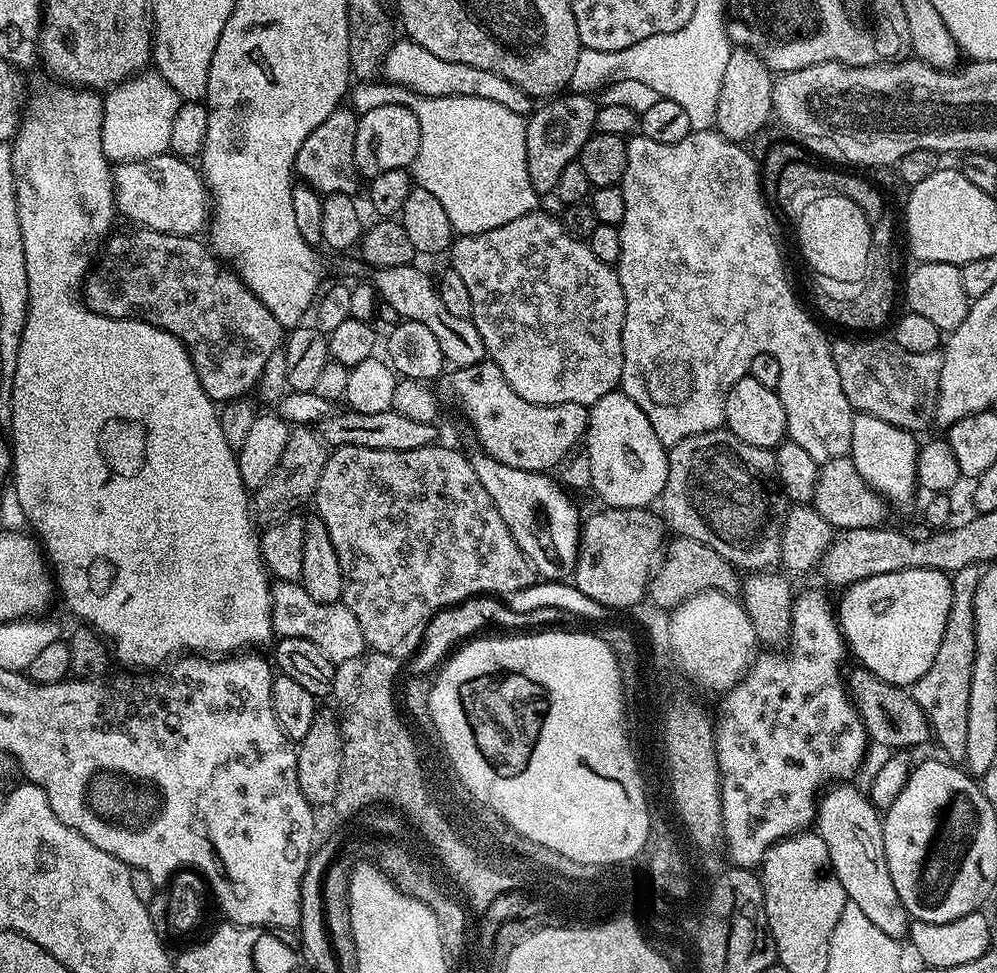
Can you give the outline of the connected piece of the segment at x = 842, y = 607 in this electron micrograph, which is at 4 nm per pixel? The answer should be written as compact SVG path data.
M911 568L910 570L898 570L894 574L878 574L874 578L859 580L852 585L845 587L840 596L840 604L835 605L834 611L837 620L840 621L840 633L844 635L844 642L849 653L852 652L857 656L859 667L864 668L867 672L874 673L882 682L890 682L899 688L908 688L926 674L930 668L930 662L934 662L934 654L938 654L938 642L942 642L942 630L946 630L946 618L950 614L950 602L952 601L952 582L947 572L939 572L934 568Z

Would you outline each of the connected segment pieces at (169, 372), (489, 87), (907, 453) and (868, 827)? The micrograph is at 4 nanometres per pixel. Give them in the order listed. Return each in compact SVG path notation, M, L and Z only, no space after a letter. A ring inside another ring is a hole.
M48 82L45 88L27 97L20 129L11 145L18 219L29 283L29 306L15 371L10 447L16 454L24 448L25 473L15 473L14 487L18 502L24 504L29 525L44 532L42 548L54 573L59 599L60 596L64 599L65 606L77 616L77 621L83 622L107 641L116 664L125 664L128 670L156 670L181 654L236 654L241 650L255 649L255 644L264 644L268 639L271 641L274 636L272 584L270 573L260 556L260 532L250 503L250 489L243 484L239 473L237 453L227 444L222 432L217 401L202 390L202 382L194 370L187 346L157 324L147 324L145 320L115 320L91 312L82 299L84 277L93 267L94 257L101 251L106 237L113 231L112 219L118 216L113 169L102 150L103 122L104 101L95 91Z
M400 38L393 43L384 62L382 76L388 84L401 84L417 96L473 96L498 102L498 106L506 106L506 110L514 110L514 114L527 117L533 111L533 97L526 94L510 78L502 78L502 74L494 74L494 70L478 70L478 66L466 66L466 62L446 62L438 58L438 54L430 54L413 40Z
M856 412L852 418L852 450L851 458L858 474L884 497L889 505L908 504L912 495L918 492L916 483L916 449L918 440L913 433L902 430L898 426L890 426L890 422L882 422L882 418L874 418L874 414Z
M837 783L821 795L816 806L814 828L822 842L826 842L832 871L844 887L849 901L856 904L858 910L862 910L862 914L882 930L882 934L890 934L890 938L900 940L910 927L910 917L898 898L898 890L894 890L894 878L890 878L882 816L872 801L855 783Z

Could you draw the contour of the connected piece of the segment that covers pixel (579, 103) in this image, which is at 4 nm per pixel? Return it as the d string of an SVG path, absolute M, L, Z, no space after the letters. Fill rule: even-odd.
M569 91L567 94L557 94L551 98L545 99L544 104L535 109L526 120L526 170L530 170L530 182L534 186L537 194L555 193L558 186L558 177L561 176L562 170L571 160L579 157L582 146L596 132L596 109L597 101L589 93Z

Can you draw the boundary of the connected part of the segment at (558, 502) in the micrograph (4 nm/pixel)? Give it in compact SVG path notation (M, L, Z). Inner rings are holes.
M473 448L470 459L478 474L478 482L486 486L486 494L490 494L494 506L498 506L502 522L506 522L514 542L518 542L533 569L552 580L571 577L576 570L576 555L580 549L582 515L567 496L569 493L551 475L506 466L486 454L483 448Z

